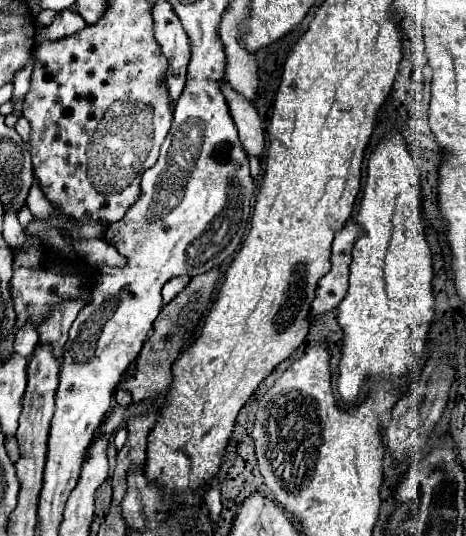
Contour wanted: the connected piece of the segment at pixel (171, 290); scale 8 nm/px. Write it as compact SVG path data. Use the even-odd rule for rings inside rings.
M178 276L178 278L174 278L174 280L170 280L170 282L166 282L166 286L164 286L164 290L162 290L162 296L164 296L164 304L168 304L170 300L174 300L174 296L186 286L190 282L190 278L188 276Z

